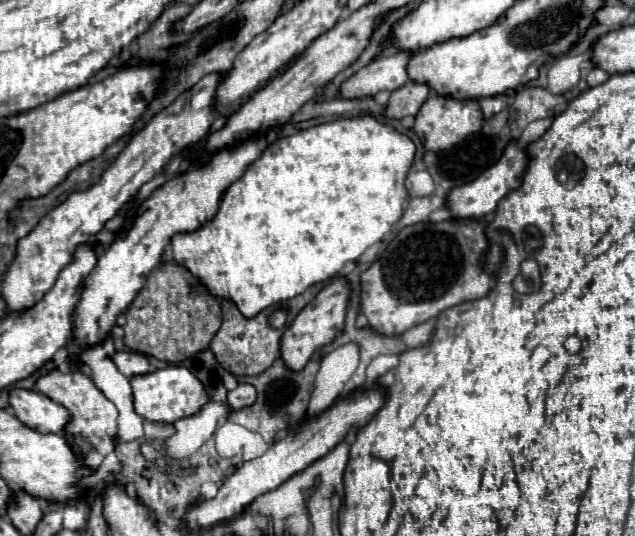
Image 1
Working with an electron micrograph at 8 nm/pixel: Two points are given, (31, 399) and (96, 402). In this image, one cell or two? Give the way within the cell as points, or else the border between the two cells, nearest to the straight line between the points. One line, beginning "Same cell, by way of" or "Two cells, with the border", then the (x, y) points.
Two cells, with the border (34, 388), (37, 389), (37, 392), (41, 392), (41, 394), (53, 400), (53, 402), (64, 406), (69, 411), (69, 421)

